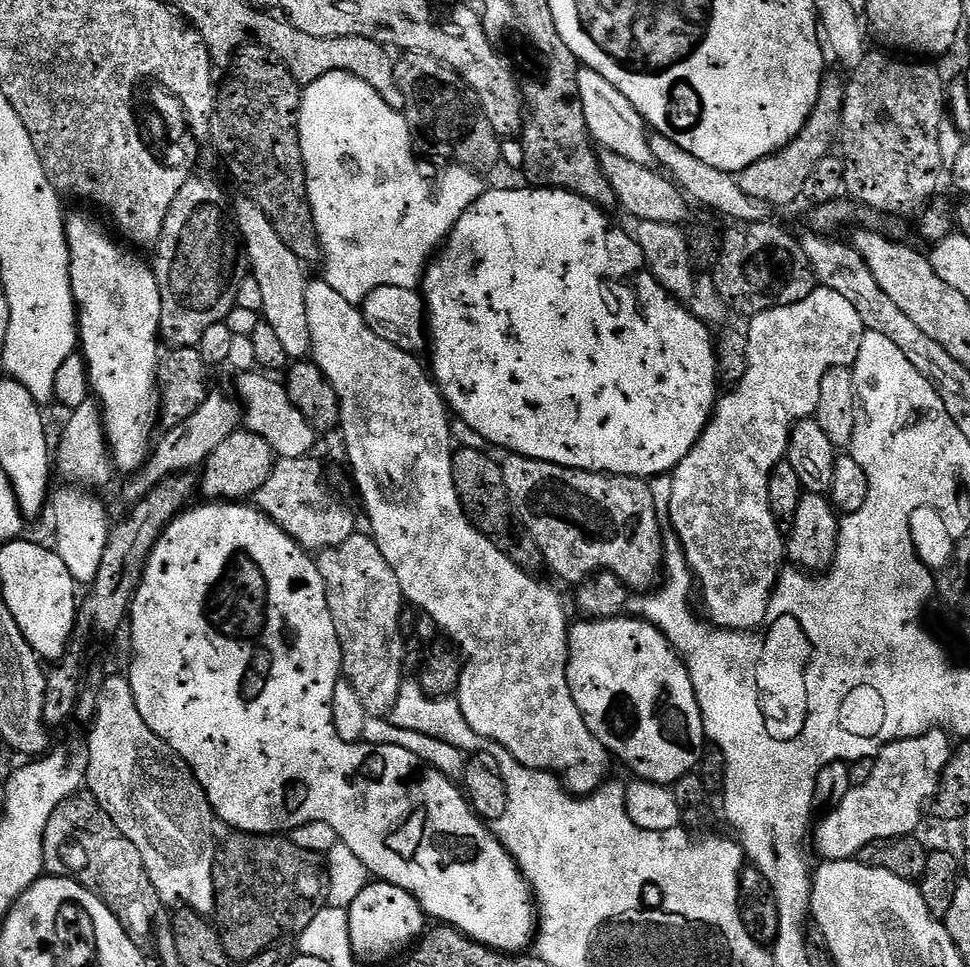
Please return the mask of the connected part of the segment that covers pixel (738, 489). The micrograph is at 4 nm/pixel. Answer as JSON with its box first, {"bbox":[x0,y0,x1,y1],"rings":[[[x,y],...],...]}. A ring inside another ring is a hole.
{"bbox":[668,286,866,632],"rings":[[[823,286],[816,287],[809,296],[802,298],[802,302],[794,302],[790,306],[778,306],[774,310],[766,310],[762,314],[751,317],[747,324],[748,369],[746,370],[746,378],[742,378],[742,382],[729,391],[732,392],[729,396],[721,395],[717,399],[716,411],[713,412],[712,419],[709,420],[706,430],[702,430],[702,434],[698,438],[698,442],[690,450],[690,454],[686,454],[686,458],[682,458],[682,462],[670,476],[673,490],[670,492],[668,524],[682,547],[684,547],[685,558],[687,558],[688,564],[692,568],[695,583],[698,585],[698,600],[700,596],[701,602],[704,603],[704,612],[708,615],[705,616],[707,623],[714,628],[723,628],[730,632],[751,632],[763,625],[770,606],[772,591],[776,588],[776,582],[780,579],[780,573],[786,564],[785,537],[782,535],[782,530],[780,534],[781,525],[776,517],[773,516],[770,510],[770,502],[768,501],[770,470],[774,470],[776,463],[787,457],[788,439],[792,433],[792,427],[799,420],[815,417],[816,407],[818,406],[818,390],[822,390],[822,378],[825,374],[831,368],[852,368],[855,365],[858,358],[858,350],[862,350],[862,338],[866,331],[858,310],[854,310],[854,306],[850,306],[850,302],[846,302],[846,298],[842,298],[842,294]]]}

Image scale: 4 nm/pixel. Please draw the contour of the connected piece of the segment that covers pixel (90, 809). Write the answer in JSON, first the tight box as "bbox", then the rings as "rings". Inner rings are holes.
{"bbox":[44,794,162,946],"rings":[[[90,794],[68,797],[46,822],[44,867],[49,873],[67,876],[88,888],[120,919],[126,934],[135,944],[147,946],[152,940],[156,911],[162,908],[160,895],[149,884],[134,842],[114,826],[110,814]]]}

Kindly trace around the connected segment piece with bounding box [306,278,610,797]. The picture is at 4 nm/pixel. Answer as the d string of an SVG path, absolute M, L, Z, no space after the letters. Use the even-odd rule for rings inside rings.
M323 278L309 279L308 289L306 290L306 316L310 322L310 338L312 339L311 359L320 367L322 374L334 386L334 392L338 394L340 402L340 427L339 435L344 435L344 452L348 455L348 464L352 467L352 476L356 479L356 488L360 491L360 500L364 503L364 508L368 511L368 524L370 535L376 541L378 550L382 550L382 558L390 562L390 570L398 574L398 586L402 586L404 599L409 605L412 604L416 610L430 614L434 618L437 629L444 632L460 647L459 655L463 657L460 665L460 681L456 687L454 698L460 703L462 714L466 722L470 722L470 730L474 730L485 740L502 746L512 756L513 761L521 764L524 768L533 768L539 772L550 772L559 778L565 789L574 796L589 796L595 792L601 784L605 783L609 775L608 763L610 757L608 751L594 738L594 734L586 726L574 698L570 696L570 686L568 685L568 634L570 631L570 619L564 613L564 604L560 601L560 596L548 584L543 584L533 573L519 568L514 561L506 558L494 542L490 542L481 534L474 525L468 520L468 515L464 513L462 502L458 498L458 490L454 486L454 474L452 473L452 453L454 451L454 441L451 432L450 409L444 403L444 395L429 369L419 364L417 357L406 350L398 350L398 346L390 346L370 326L366 326L366 318L363 311L357 305L346 302L334 286L330 286Z

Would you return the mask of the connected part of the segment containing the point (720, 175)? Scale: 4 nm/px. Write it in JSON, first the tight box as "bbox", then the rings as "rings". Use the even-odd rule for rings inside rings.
{"bbox":[651,135,770,225],"rings":[[[653,135],[651,142],[653,161],[671,179],[676,181],[677,187],[689,199],[694,202],[696,200],[708,208],[713,208],[714,211],[721,212],[724,216],[729,216],[729,221],[732,222],[759,225],[760,220],[767,218],[768,212],[770,212],[769,205],[758,202],[758,198],[750,198],[746,194],[742,194],[742,186],[738,186],[735,175],[715,170],[714,166],[706,166],[706,162],[702,162],[702,158],[694,158],[694,154],[686,154],[686,150],[682,150],[682,146],[670,142],[670,138],[665,136]]]}

